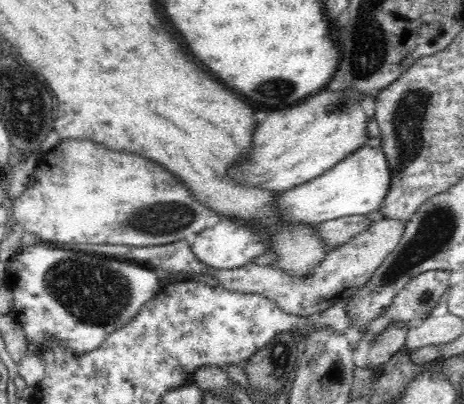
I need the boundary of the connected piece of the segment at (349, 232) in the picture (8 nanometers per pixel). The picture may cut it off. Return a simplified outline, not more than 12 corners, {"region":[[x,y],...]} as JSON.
{"region":[[365,215],[318,225],[318,237],[334,248],[366,232]]}

